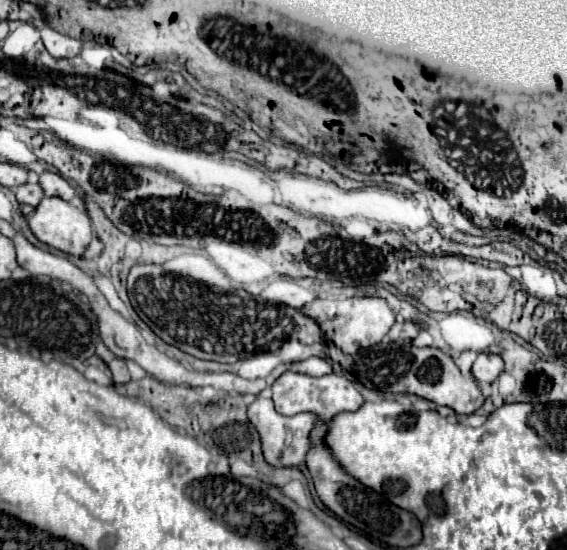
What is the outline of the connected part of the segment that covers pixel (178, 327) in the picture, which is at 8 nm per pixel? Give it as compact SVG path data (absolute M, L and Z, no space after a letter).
M134 265L130 269L128 279L128 295L132 301L132 307L140 315L140 319L166 343L198 357L198 359L210 359L218 363L226 363L228 357L250 357L256 353L276 351L282 347L288 339L298 339L300 343L312 345L322 339L320 327L310 319L304 317L298 309L286 307L286 305L274 305L266 301L256 301L250 293L242 289L232 289L222 293L218 287L198 283L190 277L166 273L160 265Z

